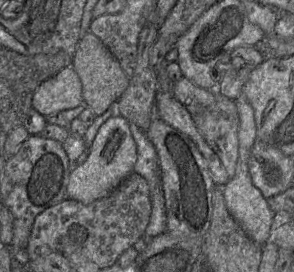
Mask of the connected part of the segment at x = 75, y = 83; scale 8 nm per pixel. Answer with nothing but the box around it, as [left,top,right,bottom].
[32,65,84,116]

